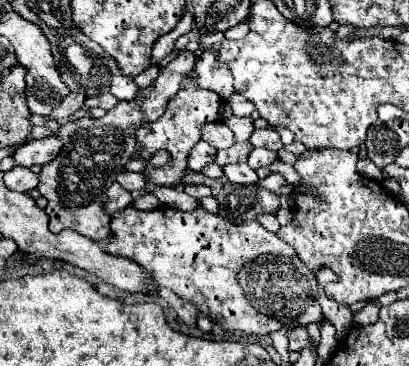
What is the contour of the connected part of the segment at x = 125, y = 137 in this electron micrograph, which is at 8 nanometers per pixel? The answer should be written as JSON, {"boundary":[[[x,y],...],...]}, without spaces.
{"boundary":[[[183,51],[159,71],[159,77],[149,87],[139,89],[135,99],[121,101],[101,119],[81,117],[75,121],[67,121],[59,127],[57,137],[63,141],[63,149],[59,157],[55,157],[55,161],[43,165],[37,185],[37,191],[47,199],[45,213],[49,215],[49,227],[53,233],[59,233],[63,229],[75,229],[93,241],[105,241],[109,237],[111,229],[105,209],[105,193],[137,153],[137,129],[143,123],[155,121],[165,113],[167,101],[175,97],[181,81],[193,71],[195,61],[197,55],[193,51]]]}

